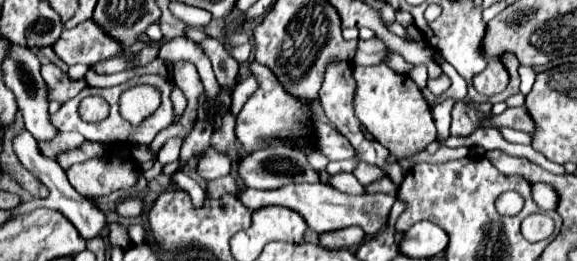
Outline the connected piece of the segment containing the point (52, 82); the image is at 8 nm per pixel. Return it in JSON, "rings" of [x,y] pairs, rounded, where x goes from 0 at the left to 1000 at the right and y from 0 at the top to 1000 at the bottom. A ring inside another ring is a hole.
{"rings":[[[85,241],[85,249],[75,249],[71,257],[71,287],[81,318],[81,349],[85,349],[85,387],[102,387],[102,395],[113,395],[127,372],[133,372],[147,333],[154,333],[147,318],[147,303],[133,303],[127,310],[116,280],[109,280],[99,249]]]}

